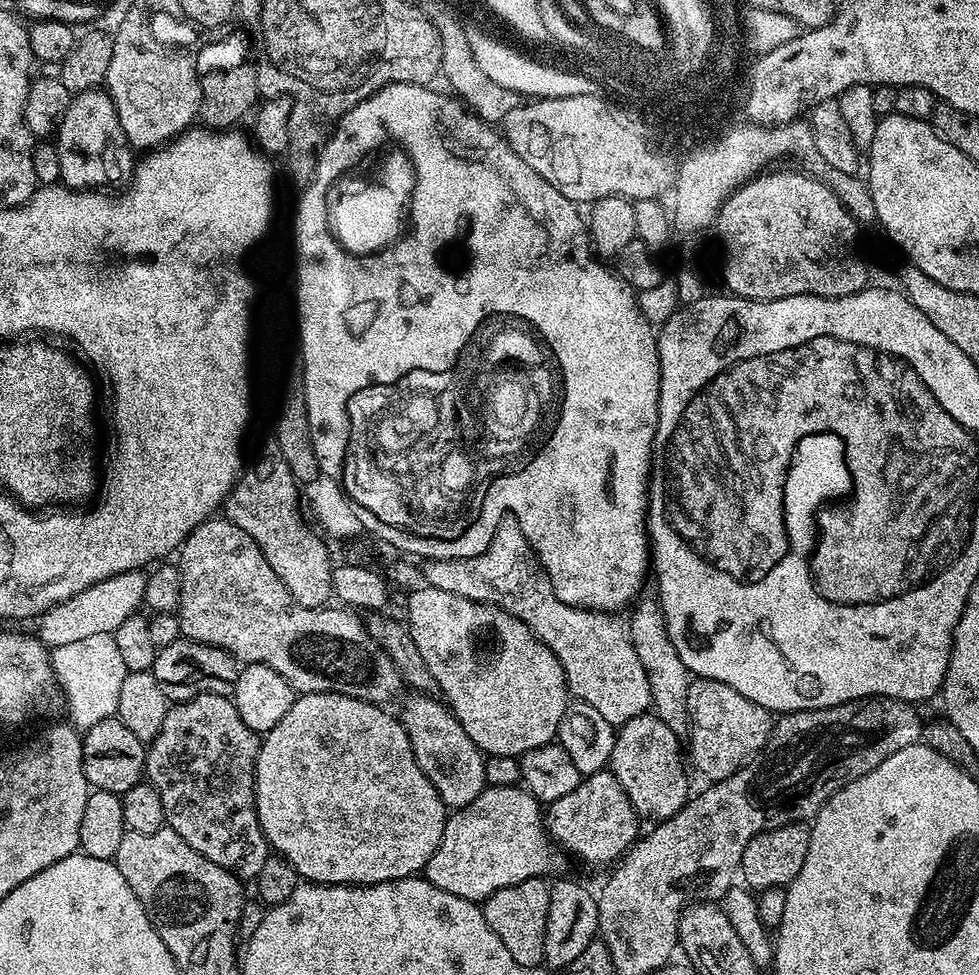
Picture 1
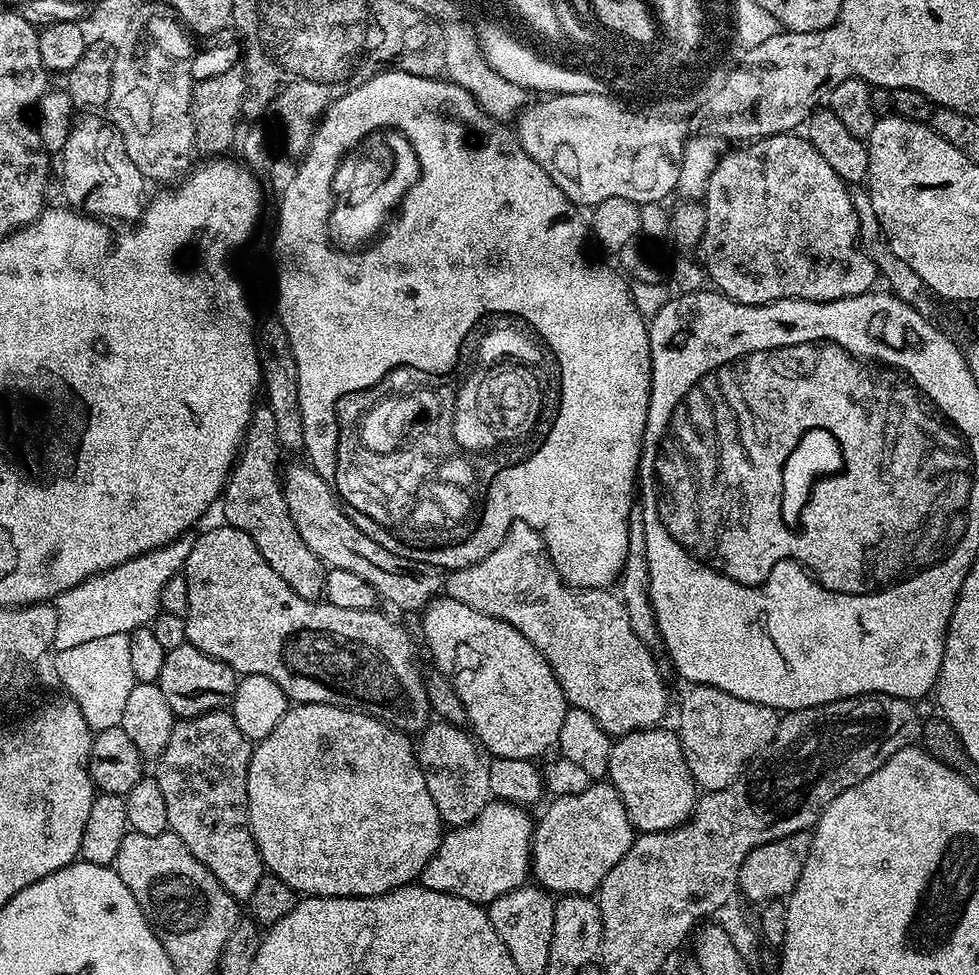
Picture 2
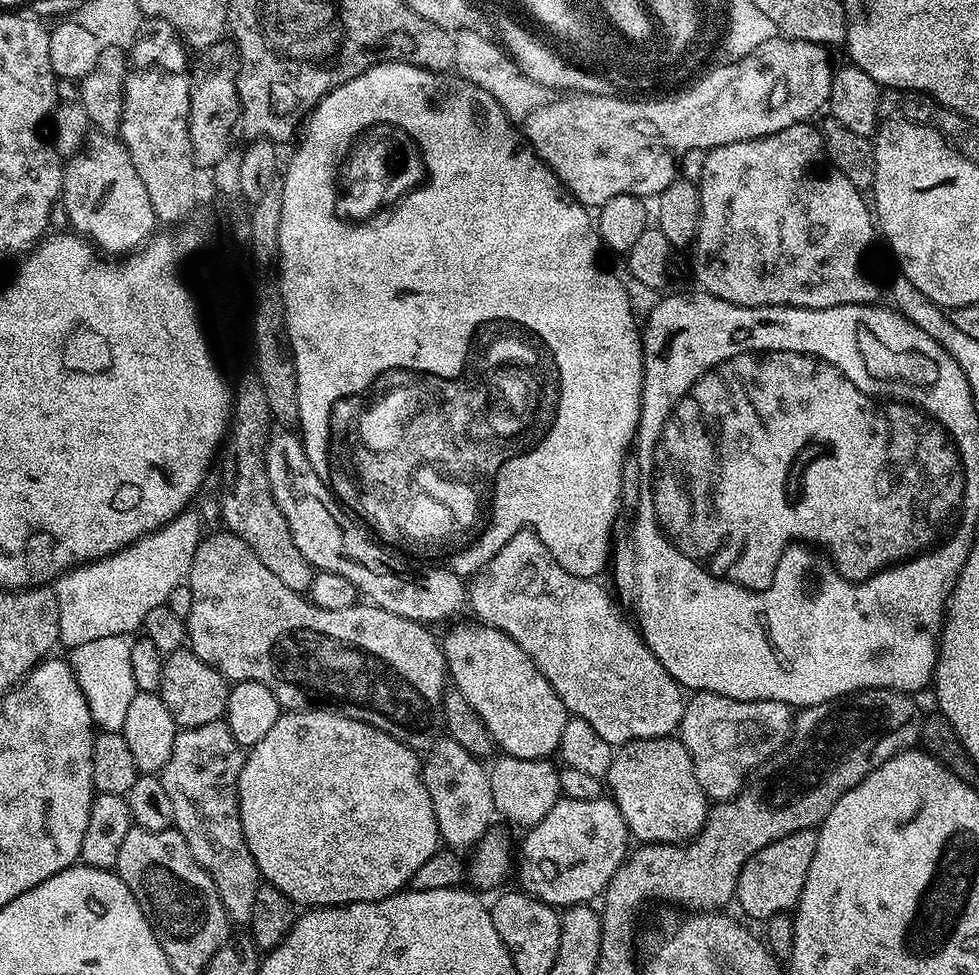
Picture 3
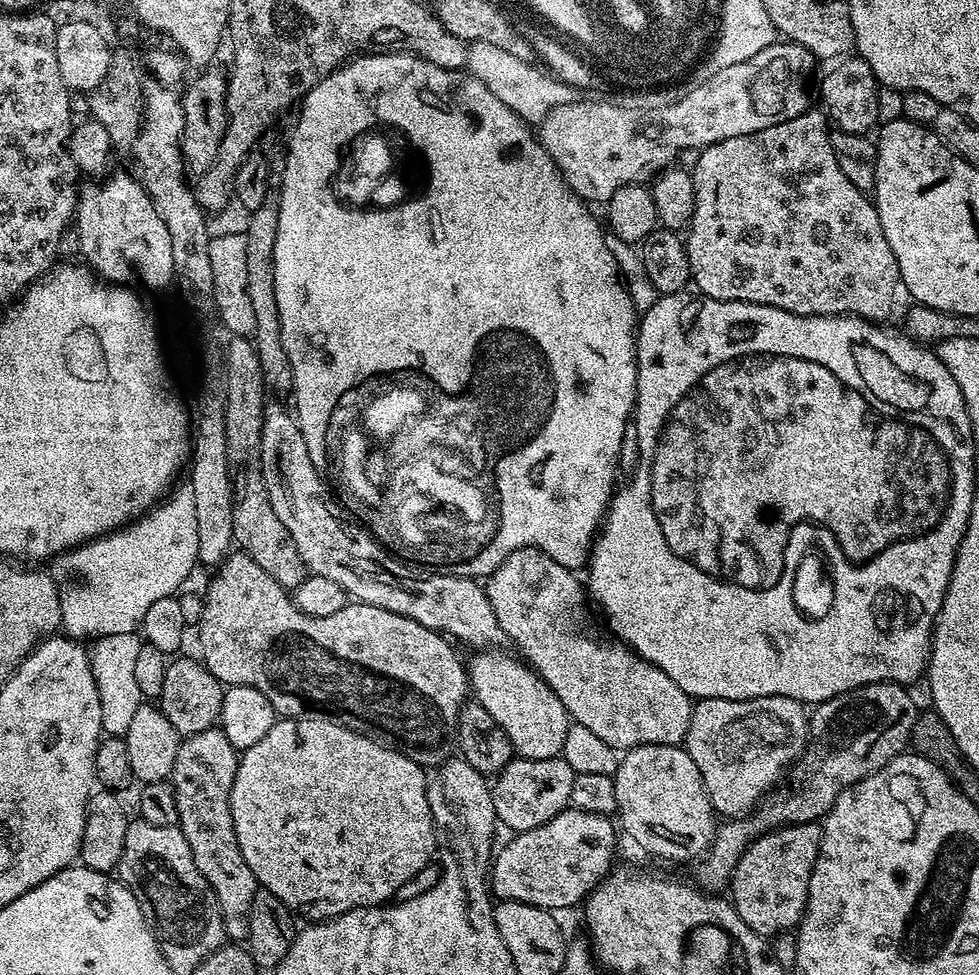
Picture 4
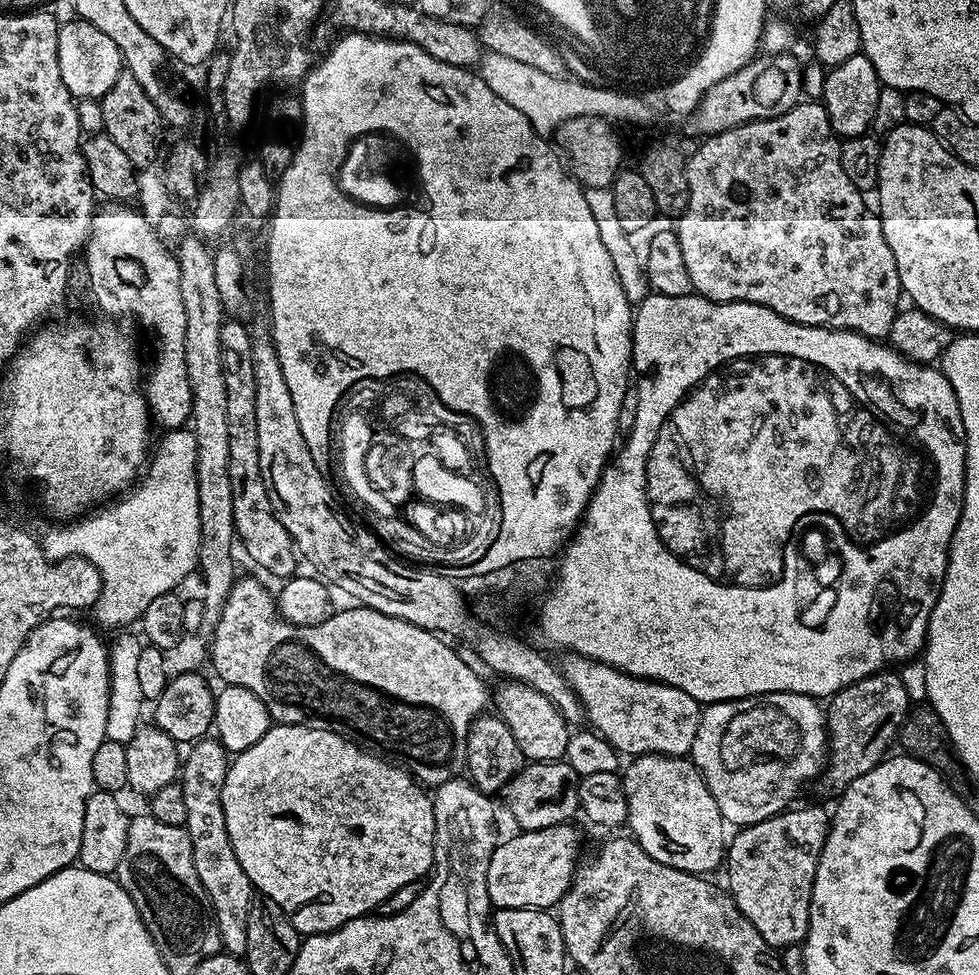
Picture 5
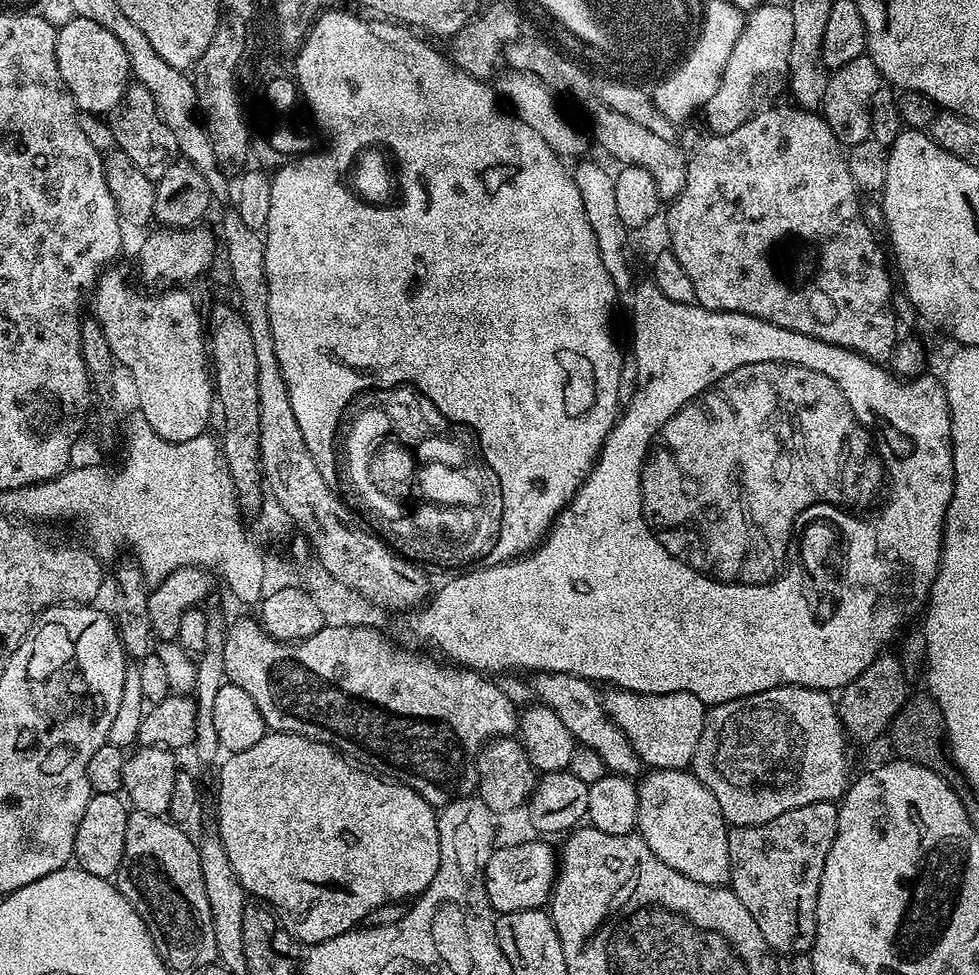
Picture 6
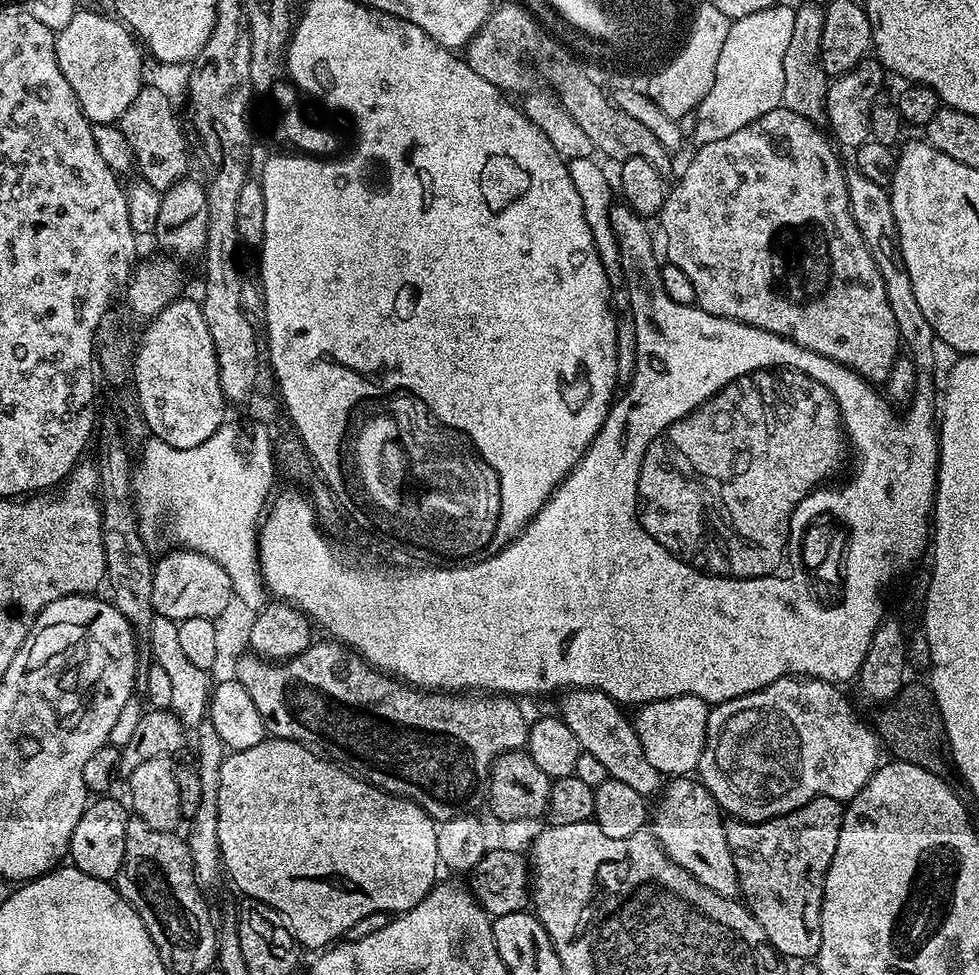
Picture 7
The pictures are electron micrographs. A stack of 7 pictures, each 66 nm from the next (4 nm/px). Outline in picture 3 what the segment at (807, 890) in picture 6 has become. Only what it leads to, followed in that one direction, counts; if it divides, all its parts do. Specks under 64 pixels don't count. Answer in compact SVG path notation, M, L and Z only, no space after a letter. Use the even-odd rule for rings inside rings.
M811 828L798 830L794 834L786 834L786 838L778 838L778 842L770 842L770 846L762 846L758 854L754 854L742 866L740 876L736 879L735 903L752 920L767 922L772 916L788 914L800 901L802 886L806 886L806 870L810 870L810 858L814 858L816 849L816 832Z

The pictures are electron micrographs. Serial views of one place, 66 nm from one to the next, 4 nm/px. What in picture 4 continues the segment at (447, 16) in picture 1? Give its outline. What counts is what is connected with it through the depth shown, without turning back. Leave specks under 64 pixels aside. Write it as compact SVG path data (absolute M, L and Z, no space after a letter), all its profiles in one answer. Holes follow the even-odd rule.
M487 42L471 43L468 47L466 68L469 75L478 78L492 94L524 121L538 124L550 110L572 104L576 99L576 90L551 73L544 70L540 72L533 66L531 61L520 59L517 55L509 54L506 50Z

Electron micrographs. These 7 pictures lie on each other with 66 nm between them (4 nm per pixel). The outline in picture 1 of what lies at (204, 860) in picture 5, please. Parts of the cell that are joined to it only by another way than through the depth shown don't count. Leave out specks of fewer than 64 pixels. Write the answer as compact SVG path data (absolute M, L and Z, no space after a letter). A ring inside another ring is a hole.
M198 694L189 700L173 703L162 718L162 730L147 745L144 758L147 783L158 790L167 827L172 828L202 858L210 858L241 881L255 881L262 862L270 854L268 840L256 813L256 759L261 737L238 714L235 699L218 694Z

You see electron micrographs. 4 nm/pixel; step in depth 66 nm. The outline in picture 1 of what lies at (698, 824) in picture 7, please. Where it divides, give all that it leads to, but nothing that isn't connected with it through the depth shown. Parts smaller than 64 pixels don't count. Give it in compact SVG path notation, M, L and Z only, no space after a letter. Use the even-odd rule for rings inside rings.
M651 711L630 718L619 725L616 741L610 761L610 771L614 778L626 790L626 798L634 806L637 817L648 822L669 820L690 799L688 776L684 773L684 764L680 761L681 741Z

